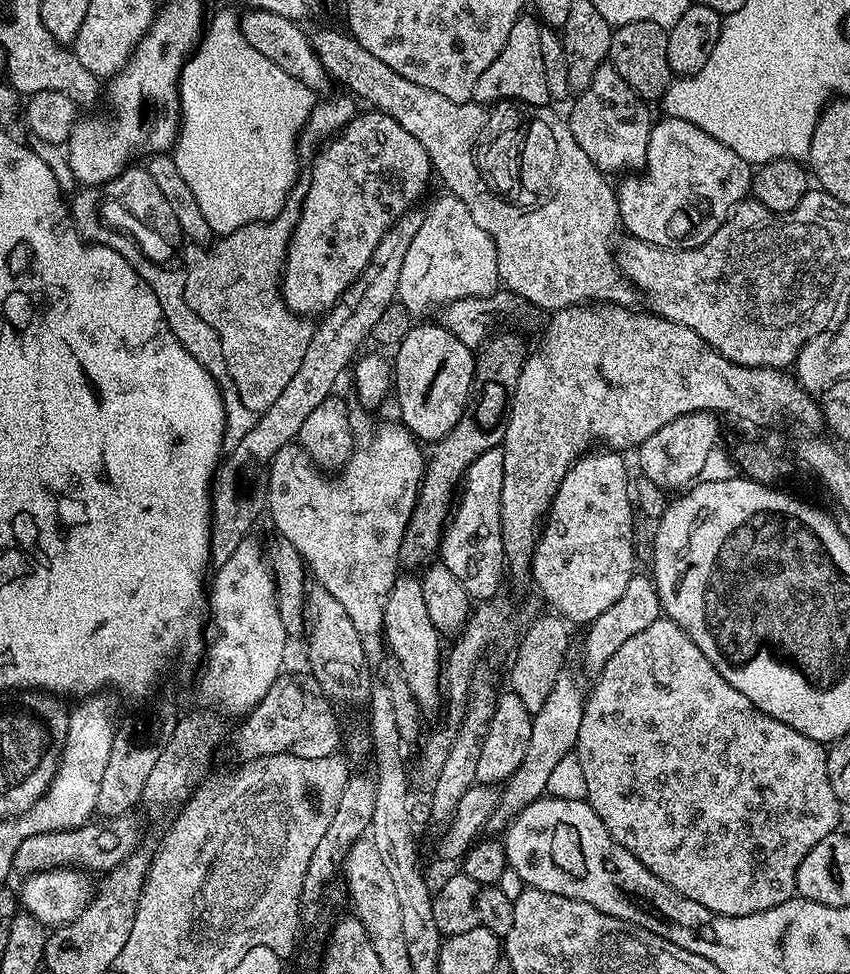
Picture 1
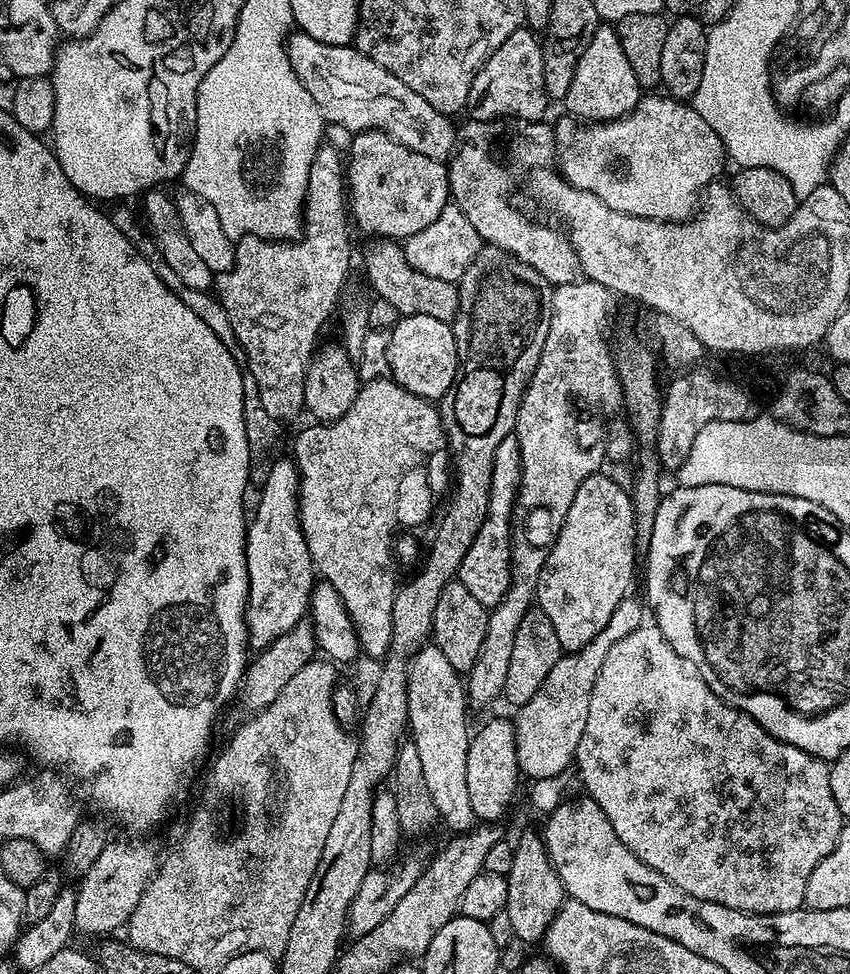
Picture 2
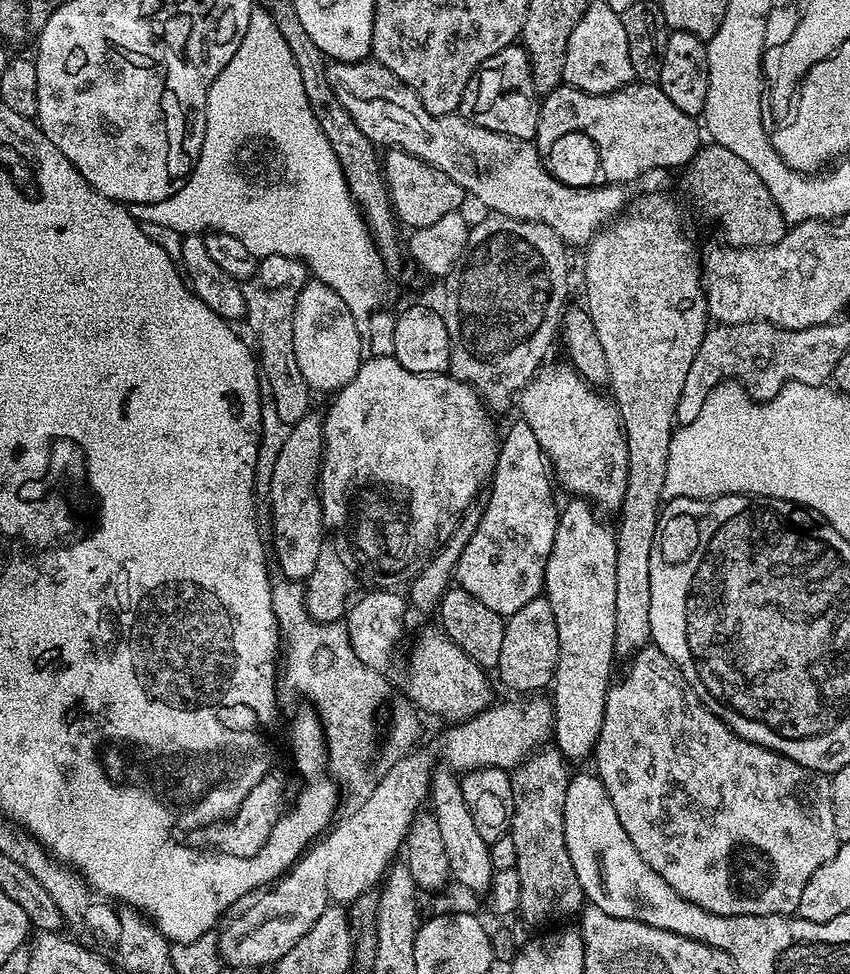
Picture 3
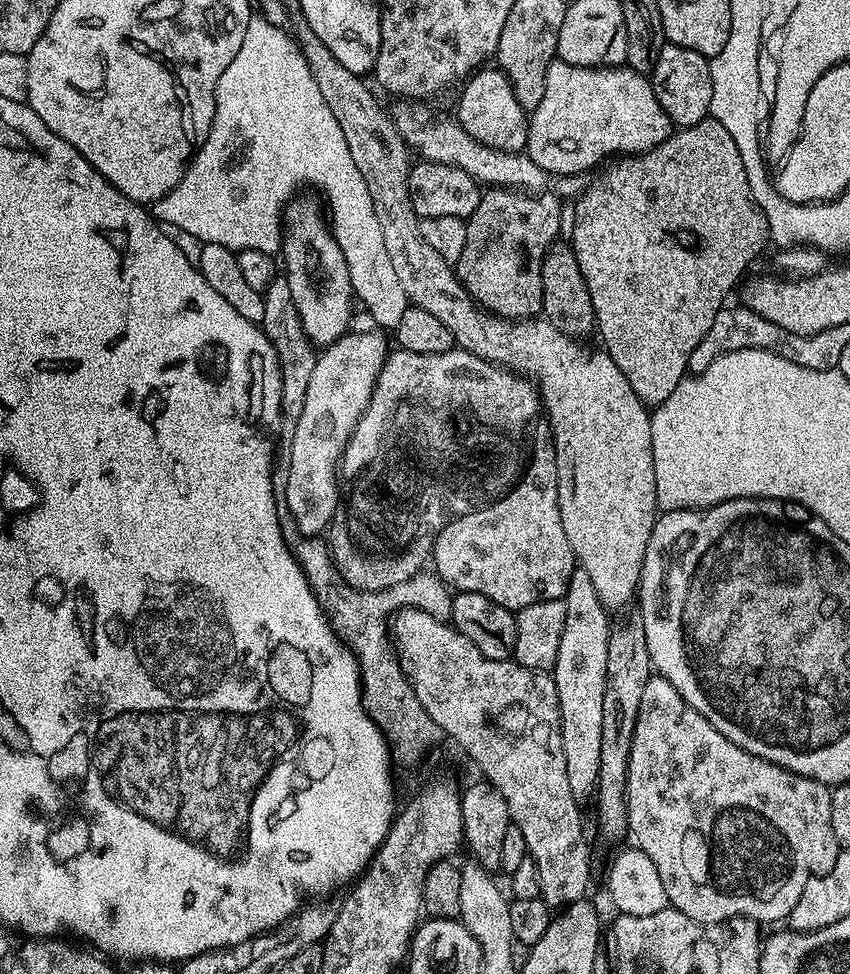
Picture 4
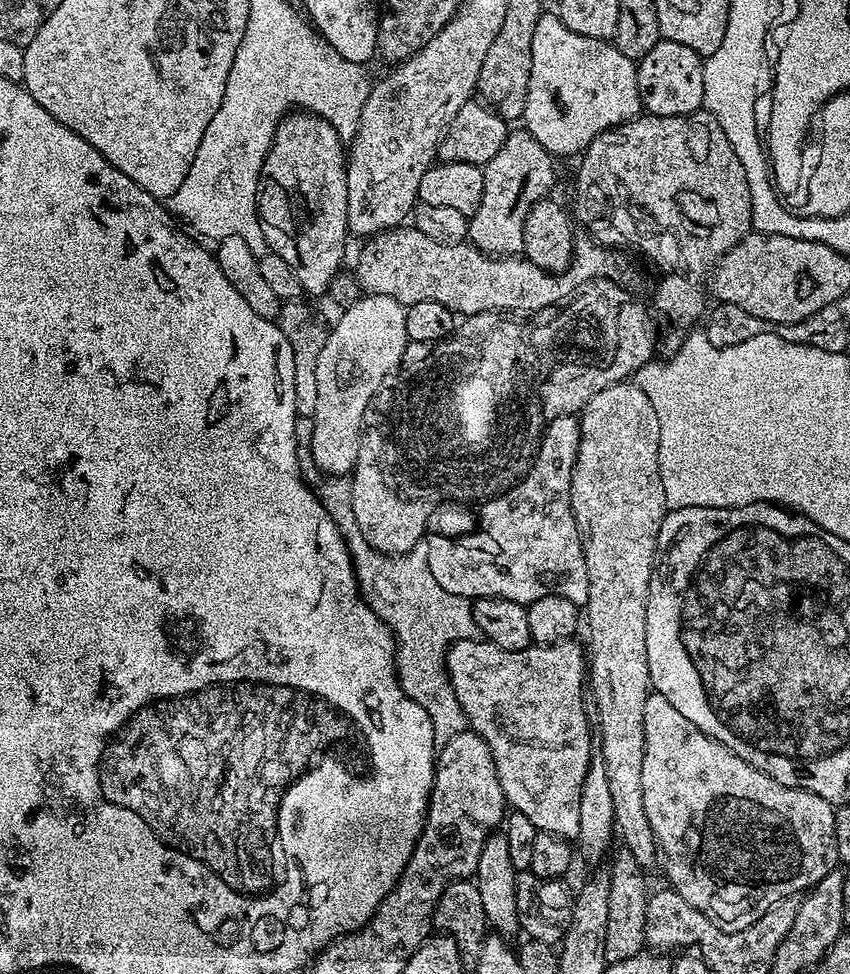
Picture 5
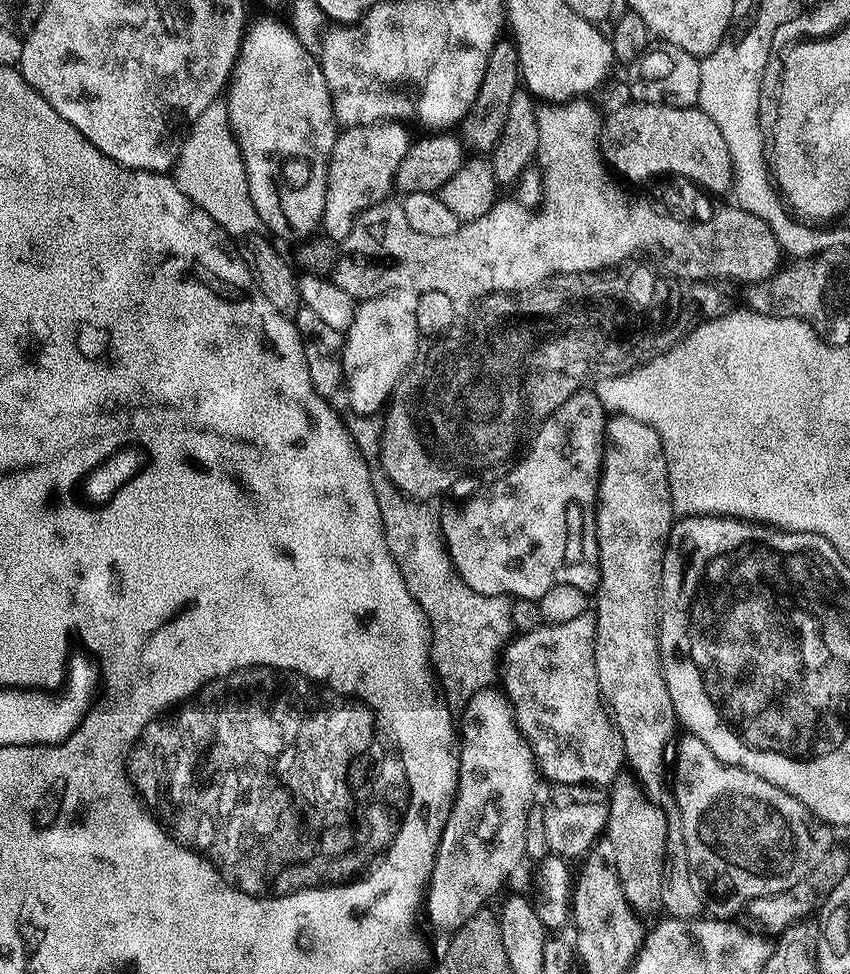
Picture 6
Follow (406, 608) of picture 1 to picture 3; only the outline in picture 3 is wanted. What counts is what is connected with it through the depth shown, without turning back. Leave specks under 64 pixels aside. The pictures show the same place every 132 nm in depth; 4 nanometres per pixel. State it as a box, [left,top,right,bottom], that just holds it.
[430,766,494,893]

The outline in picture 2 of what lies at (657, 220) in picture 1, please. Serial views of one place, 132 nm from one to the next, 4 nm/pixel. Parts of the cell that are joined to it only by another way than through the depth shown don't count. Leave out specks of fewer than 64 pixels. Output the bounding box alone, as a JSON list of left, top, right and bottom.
[554,94,726,224]

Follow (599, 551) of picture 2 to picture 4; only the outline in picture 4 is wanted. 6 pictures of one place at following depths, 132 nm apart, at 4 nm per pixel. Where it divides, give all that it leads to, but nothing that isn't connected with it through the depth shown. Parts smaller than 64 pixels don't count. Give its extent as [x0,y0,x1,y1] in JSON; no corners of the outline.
[551,572,613,802]

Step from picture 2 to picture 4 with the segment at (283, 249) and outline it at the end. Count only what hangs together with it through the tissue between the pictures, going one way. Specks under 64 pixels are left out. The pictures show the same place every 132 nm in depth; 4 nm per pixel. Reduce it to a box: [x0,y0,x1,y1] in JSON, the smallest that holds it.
[262,278,318,421]

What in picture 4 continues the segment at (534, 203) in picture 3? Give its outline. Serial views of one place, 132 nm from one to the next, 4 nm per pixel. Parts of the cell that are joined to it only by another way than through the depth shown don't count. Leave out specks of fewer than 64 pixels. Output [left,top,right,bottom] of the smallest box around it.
[394,102,549,190]

